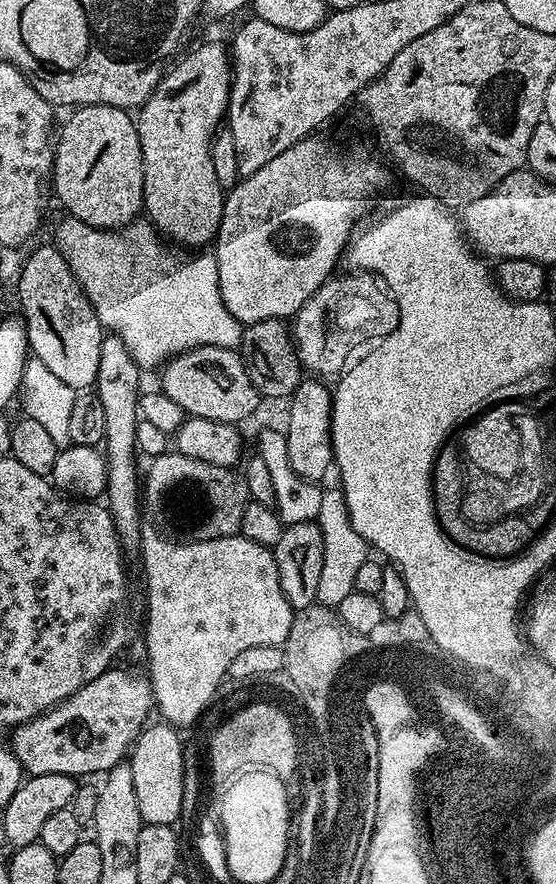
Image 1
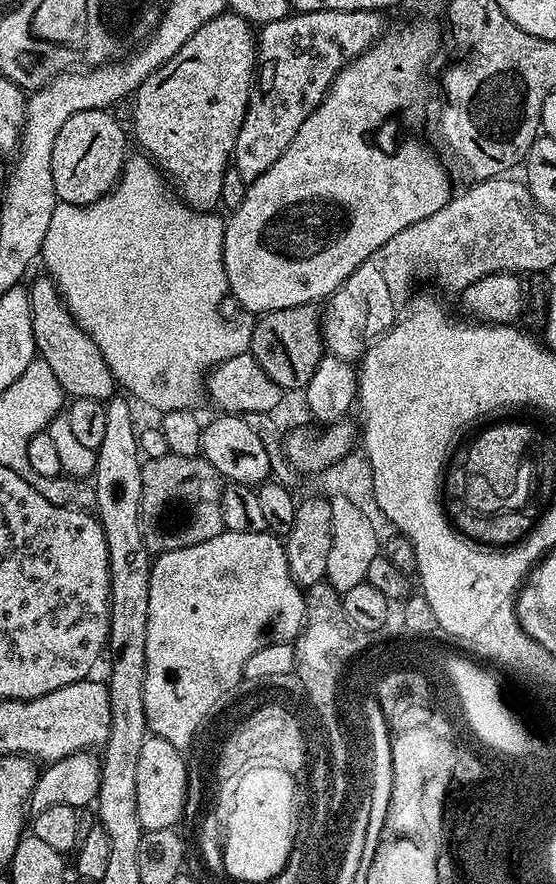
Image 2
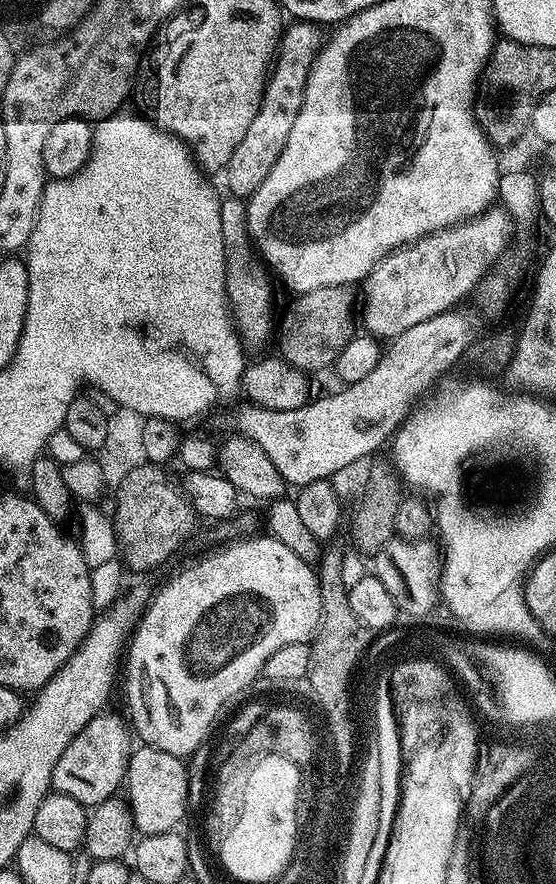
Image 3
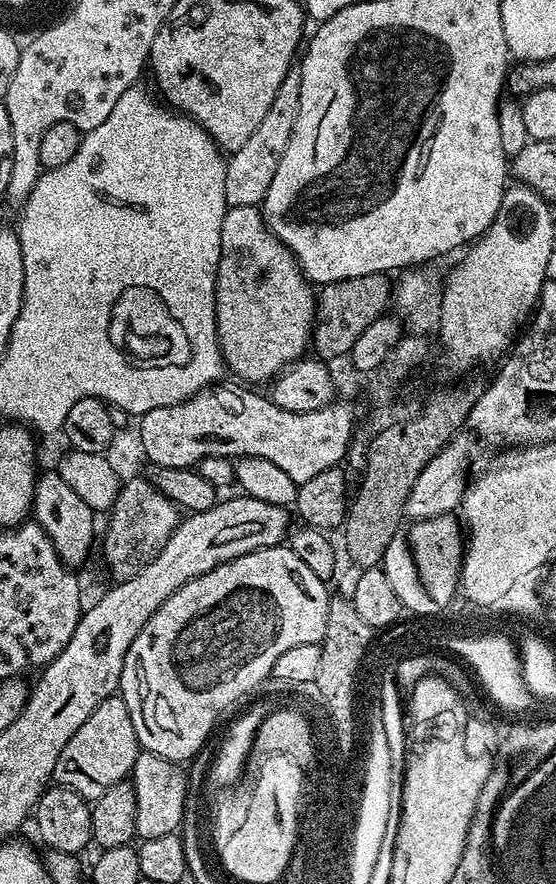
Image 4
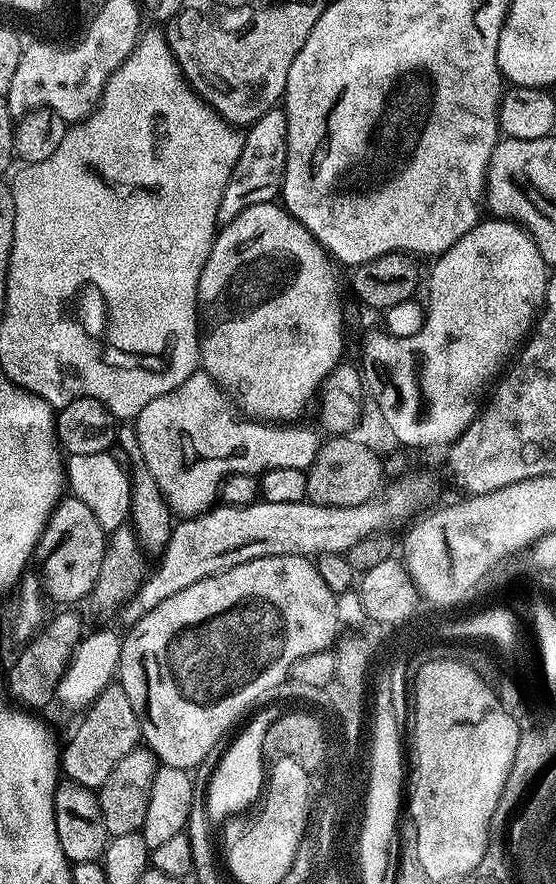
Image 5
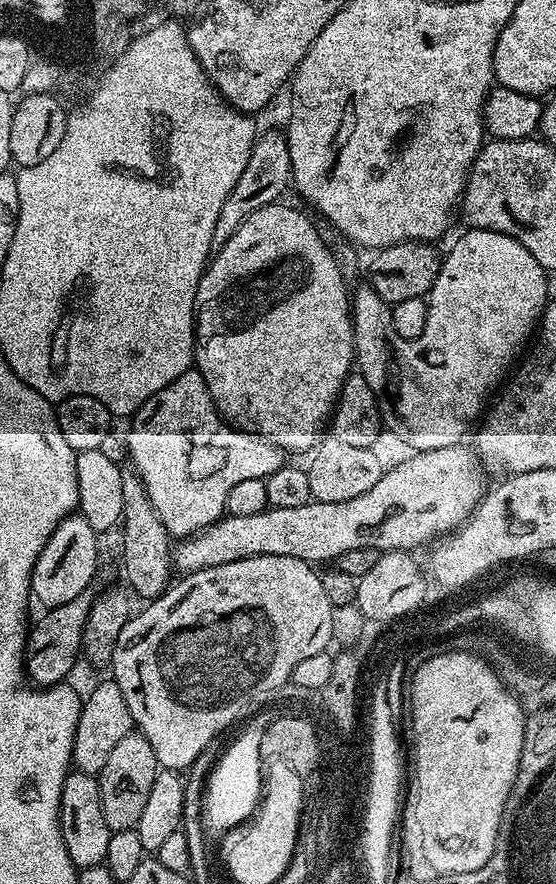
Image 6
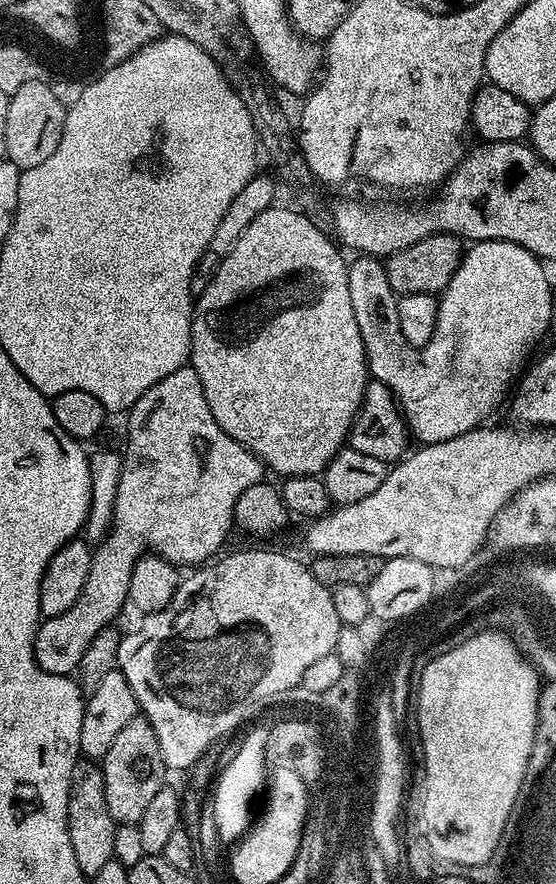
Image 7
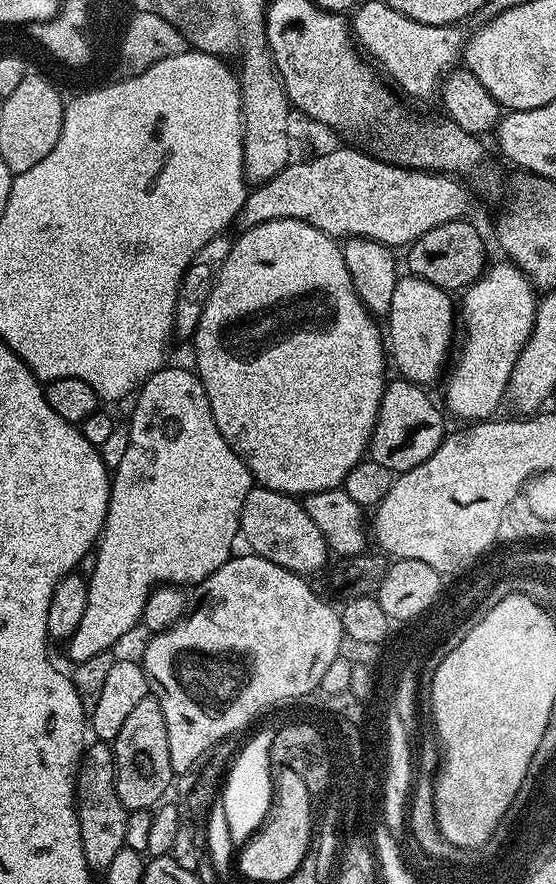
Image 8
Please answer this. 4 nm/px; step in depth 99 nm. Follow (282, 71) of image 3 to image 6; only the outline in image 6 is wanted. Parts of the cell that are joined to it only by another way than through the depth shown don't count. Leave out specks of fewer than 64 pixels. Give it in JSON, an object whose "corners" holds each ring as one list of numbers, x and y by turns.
{"corners":[[283,131,264,132,257,135,254,146,250,150,250,158,246,162,246,170,238,182,234,182,234,190,230,190,230,198,222,205,222,211,218,213,218,222,214,222,214,234,212,235,212,247,217,249,254,214,254,210,262,210,262,206,277,203,280,196,287,188,290,188,292,178,292,163,290,162,290,150,288,149,288,138]]}

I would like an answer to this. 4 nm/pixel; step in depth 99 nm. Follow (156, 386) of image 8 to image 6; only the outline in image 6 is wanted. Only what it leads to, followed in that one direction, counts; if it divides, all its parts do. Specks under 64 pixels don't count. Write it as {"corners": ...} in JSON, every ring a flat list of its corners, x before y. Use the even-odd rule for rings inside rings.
{"corners":[[195,370,184,372,174,382,170,382,170,386,158,390,158,394,149,398,131,417,130,423,130,464,141,476,146,494,149,495,158,518,162,520,163,526,166,526,172,538,187,538,201,532,203,528,209,528,225,515,230,490,234,490,238,482,247,482,250,478,264,480,286,463,283,448,274,446,254,432,234,428,222,419,202,374],[85,594,66,602,57,608,49,608,40,621,33,623,26,645,26,675,33,685,51,686,67,681,72,667,76,664,76,656,81,655,84,642,84,627,94,600]]}

